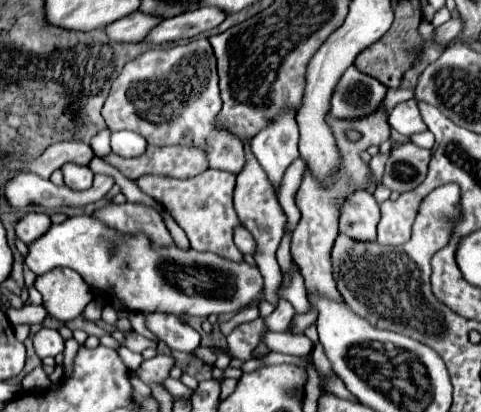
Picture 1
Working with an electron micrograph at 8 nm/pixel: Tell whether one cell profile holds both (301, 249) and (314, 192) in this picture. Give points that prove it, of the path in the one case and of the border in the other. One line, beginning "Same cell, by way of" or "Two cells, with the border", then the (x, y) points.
Same cell, by way of (304, 229)

